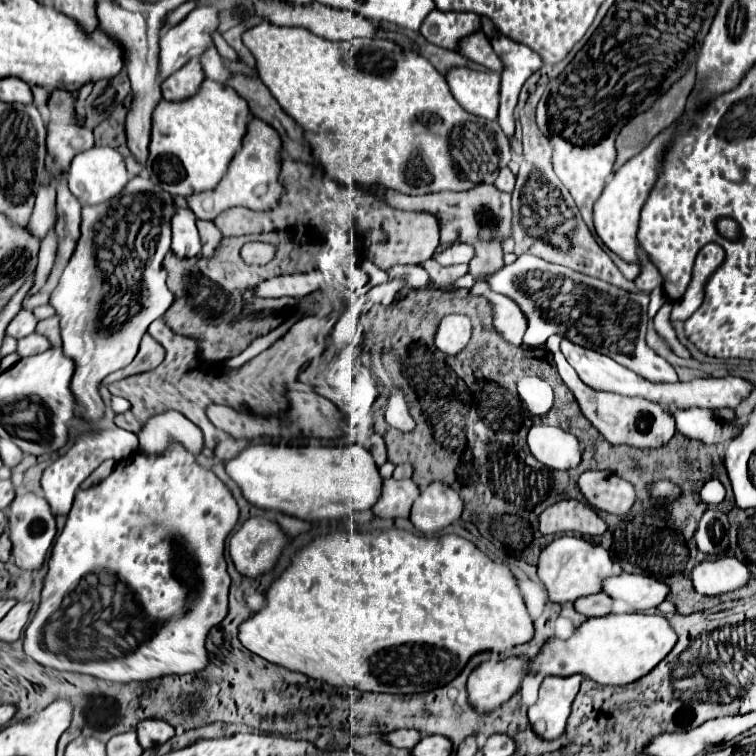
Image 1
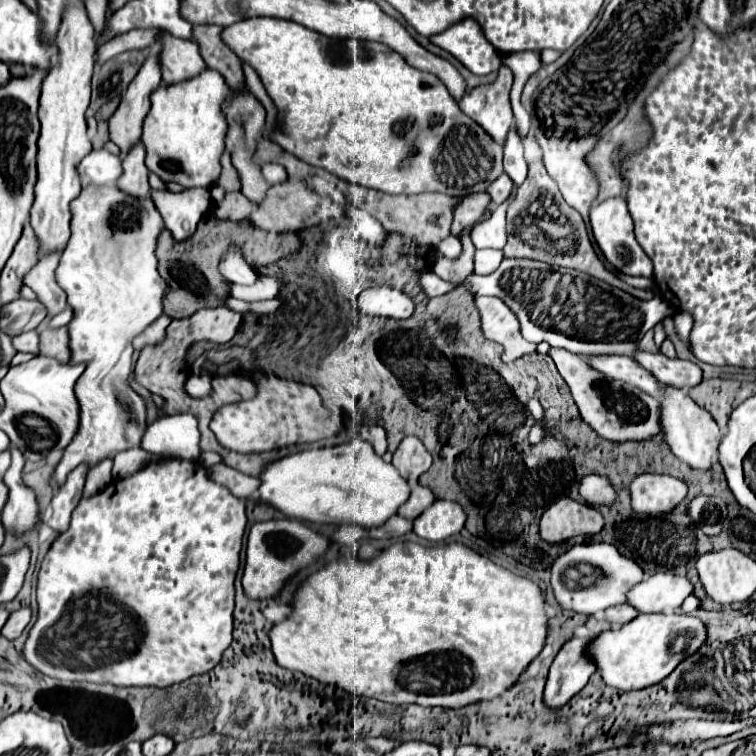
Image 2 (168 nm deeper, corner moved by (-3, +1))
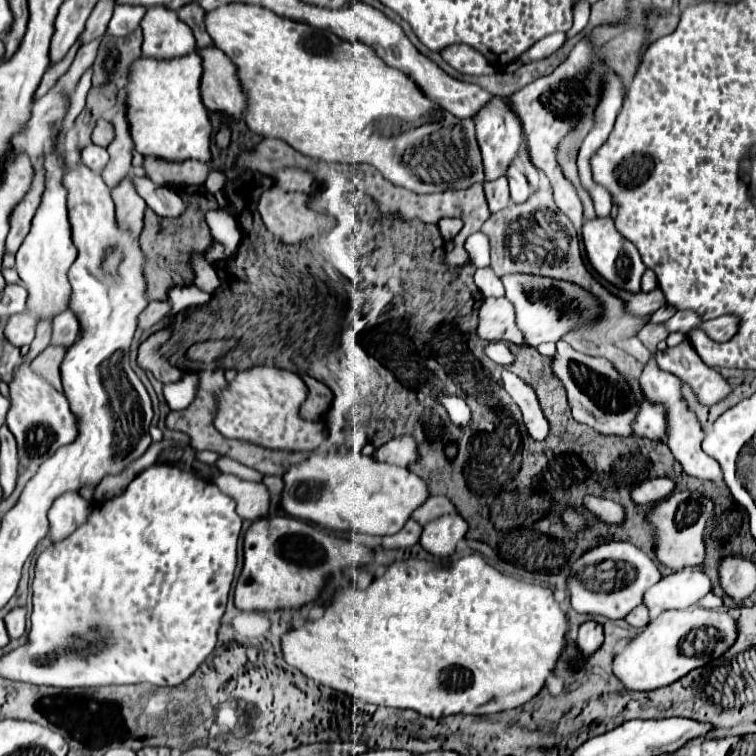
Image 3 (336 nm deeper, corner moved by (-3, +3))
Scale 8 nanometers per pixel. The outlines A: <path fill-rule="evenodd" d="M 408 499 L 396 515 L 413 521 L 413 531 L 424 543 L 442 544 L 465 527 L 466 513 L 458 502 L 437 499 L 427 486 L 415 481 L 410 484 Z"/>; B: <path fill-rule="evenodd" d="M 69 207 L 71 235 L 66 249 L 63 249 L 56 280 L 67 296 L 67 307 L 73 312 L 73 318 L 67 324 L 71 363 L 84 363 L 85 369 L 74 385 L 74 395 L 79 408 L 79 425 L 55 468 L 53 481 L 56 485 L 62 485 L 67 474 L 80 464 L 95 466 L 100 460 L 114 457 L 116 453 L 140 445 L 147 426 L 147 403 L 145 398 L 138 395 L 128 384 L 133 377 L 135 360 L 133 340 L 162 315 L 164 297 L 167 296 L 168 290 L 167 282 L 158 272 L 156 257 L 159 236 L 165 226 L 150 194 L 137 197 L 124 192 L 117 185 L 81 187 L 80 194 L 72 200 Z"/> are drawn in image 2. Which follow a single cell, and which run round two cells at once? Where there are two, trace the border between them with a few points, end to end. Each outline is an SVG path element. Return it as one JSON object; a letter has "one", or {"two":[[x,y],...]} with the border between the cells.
{"A":{"two":[[435,497],[424,509],[412,520]]},"B":"one"}

